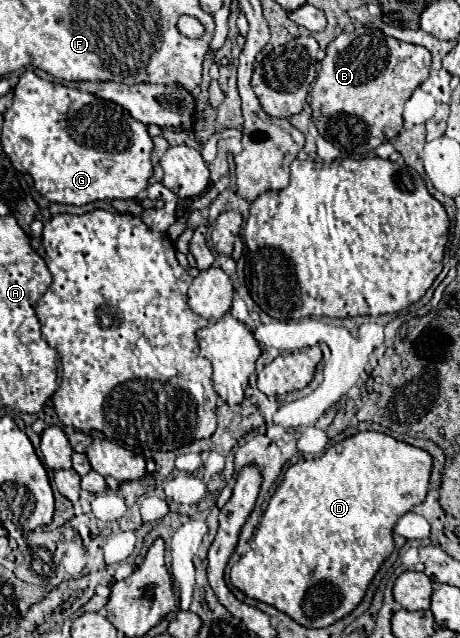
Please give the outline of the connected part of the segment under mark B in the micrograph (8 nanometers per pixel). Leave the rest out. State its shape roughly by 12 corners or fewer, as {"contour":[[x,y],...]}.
{"contour":[[380,30],[328,44],[310,100],[336,148],[400,134],[430,52]]}

